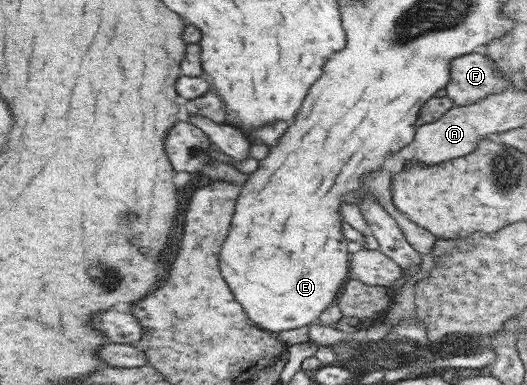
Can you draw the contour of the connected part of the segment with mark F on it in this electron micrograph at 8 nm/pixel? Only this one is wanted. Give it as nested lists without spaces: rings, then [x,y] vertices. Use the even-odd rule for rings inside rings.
[[[473,52],[453,58],[448,67],[451,73],[445,95],[455,106],[475,103],[488,95],[511,89],[511,83],[485,55]]]

